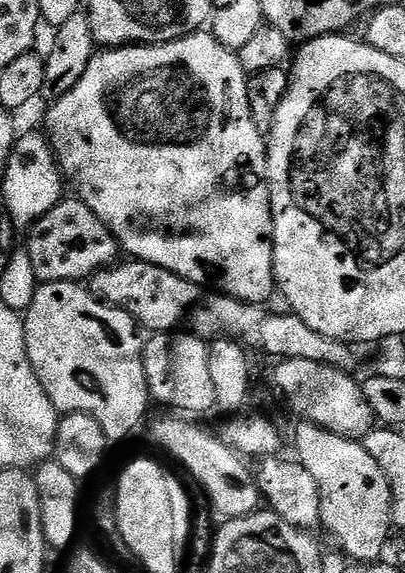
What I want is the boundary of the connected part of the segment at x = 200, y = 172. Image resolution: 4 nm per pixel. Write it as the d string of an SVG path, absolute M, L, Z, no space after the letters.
M205 30L195 31L193 35L185 35L176 41L168 41L167 43L148 43L145 45L131 45L128 47L111 47L109 49L99 50L90 58L88 69L84 69L84 77L80 77L80 81L76 81L76 85L72 89L68 89L68 93L64 93L64 97L53 100L49 104L50 112L46 115L46 128L44 134L50 141L50 148L54 150L54 157L58 160L58 165L62 169L62 174L74 187L78 187L76 191L77 198L88 205L88 209L92 209L92 213L96 213L96 217L100 217L100 221L104 221L104 225L108 225L108 229L118 239L119 248L123 252L126 251L127 256L133 257L135 260L143 263L151 263L152 265L160 265L164 269L168 269L172 273L176 273L180 277L184 277L188 281L192 281L196 285L200 285L203 289L209 289L214 293L221 293L223 296L240 299L244 303L265 304L266 298L270 294L275 294L276 284L274 282L274 218L272 217L272 209L270 208L270 180L266 178L266 148L267 140L264 138L263 132L256 129L256 125L252 121L252 113L248 109L248 89L246 84L248 76L246 70L240 65L237 54L230 51L224 45L220 45L220 41L216 41L213 33L207 33Z

